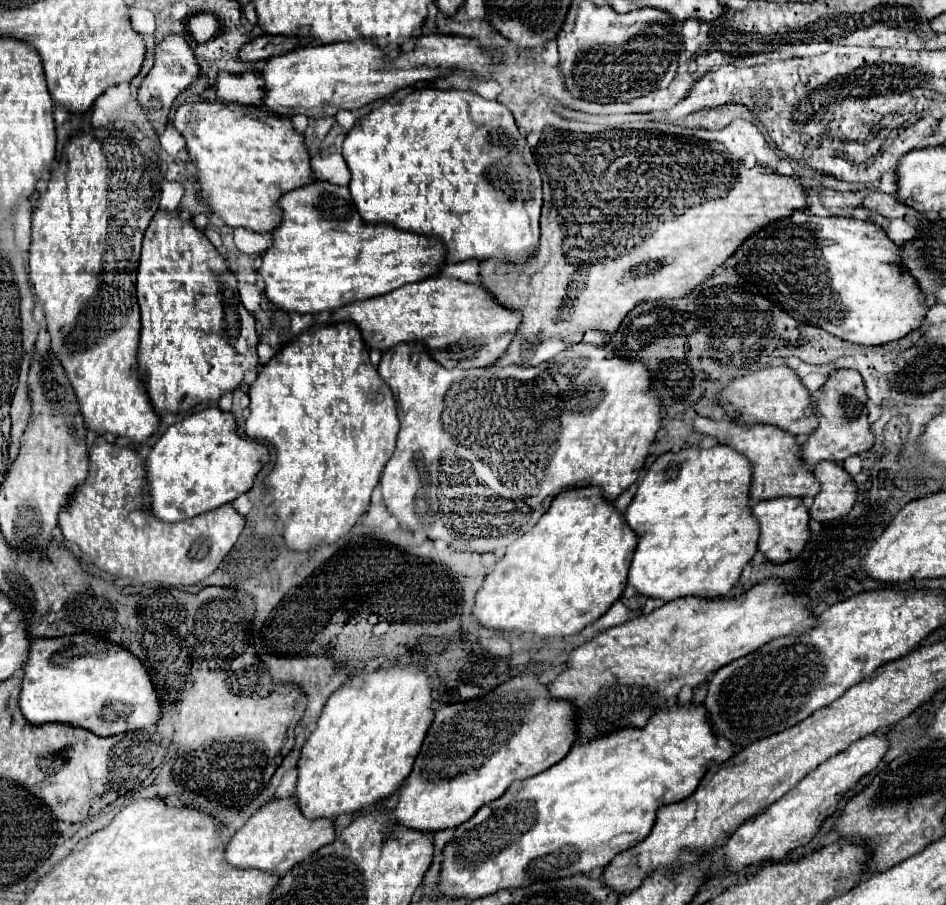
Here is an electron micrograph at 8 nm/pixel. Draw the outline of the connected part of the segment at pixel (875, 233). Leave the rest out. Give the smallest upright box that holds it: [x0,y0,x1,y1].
[731,210,929,346]

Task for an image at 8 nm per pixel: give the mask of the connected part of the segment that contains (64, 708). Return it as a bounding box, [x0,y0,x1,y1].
[21,634,161,736]

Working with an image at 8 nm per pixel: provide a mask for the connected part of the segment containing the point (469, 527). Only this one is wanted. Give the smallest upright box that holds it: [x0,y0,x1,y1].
[379,342,661,552]

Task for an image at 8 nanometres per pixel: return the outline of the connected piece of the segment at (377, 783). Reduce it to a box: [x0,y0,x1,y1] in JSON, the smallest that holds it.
[295,664,433,818]

